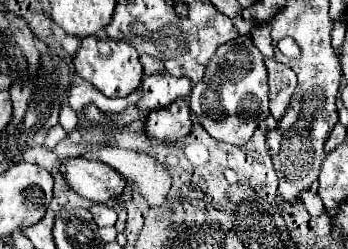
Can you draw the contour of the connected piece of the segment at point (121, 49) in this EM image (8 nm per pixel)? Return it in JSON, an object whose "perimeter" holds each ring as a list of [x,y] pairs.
{"perimeter":[[[95,37],[81,39],[81,45],[73,59],[73,67],[81,79],[89,81],[105,97],[127,97],[139,87],[141,77],[143,77],[137,51],[129,47],[127,43],[113,43],[111,39],[107,39],[107,51],[101,51],[101,43]]]}

